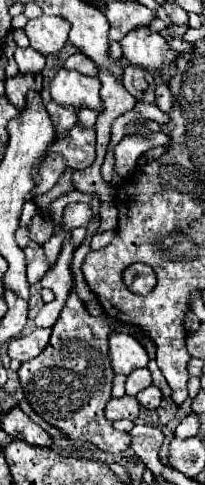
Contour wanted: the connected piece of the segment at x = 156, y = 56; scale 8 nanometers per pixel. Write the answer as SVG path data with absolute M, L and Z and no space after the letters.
M138 26L130 30L120 40L120 46L130 64L142 66L146 70L170 68L174 58L178 56L176 50L166 48L166 38L162 38L160 32L152 32L148 26Z

